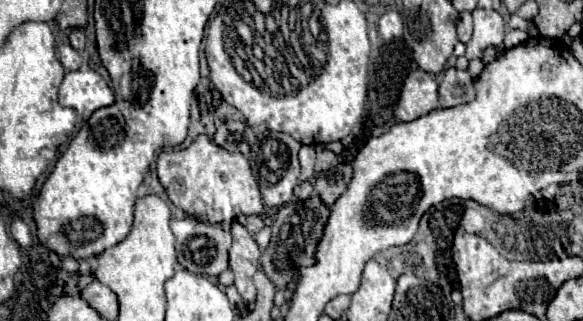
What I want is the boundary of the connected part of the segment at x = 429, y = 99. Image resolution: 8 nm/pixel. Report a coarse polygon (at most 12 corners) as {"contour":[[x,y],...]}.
{"contour":[[408,74],[396,118],[412,122],[438,108],[434,74]]}

